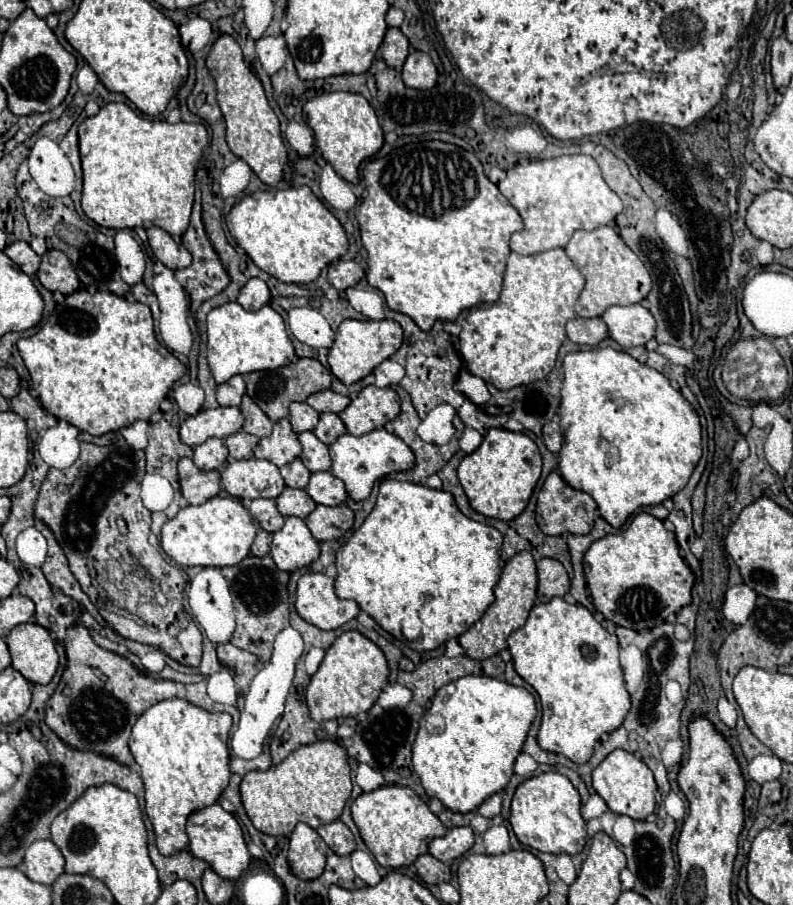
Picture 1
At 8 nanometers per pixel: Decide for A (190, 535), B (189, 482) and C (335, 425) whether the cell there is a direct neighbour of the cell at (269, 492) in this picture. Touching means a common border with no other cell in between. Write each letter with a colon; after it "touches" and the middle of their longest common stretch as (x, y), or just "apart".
A: touches (237, 498)
B: touches (220, 482)
C: apart

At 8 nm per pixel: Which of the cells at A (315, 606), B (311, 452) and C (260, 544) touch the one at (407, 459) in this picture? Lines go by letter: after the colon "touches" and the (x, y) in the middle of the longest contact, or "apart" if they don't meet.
A: apart
B: touches (330, 458)
C: apart

